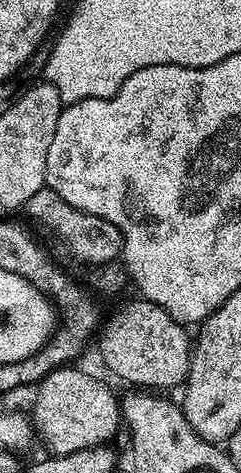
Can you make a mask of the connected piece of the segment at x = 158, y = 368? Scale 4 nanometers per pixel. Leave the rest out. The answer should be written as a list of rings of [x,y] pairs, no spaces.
[[[134,297],[126,307],[104,320],[95,346],[101,350],[105,367],[117,379],[133,389],[156,389],[165,393],[168,387],[180,388],[189,376],[191,335],[150,299]]]

